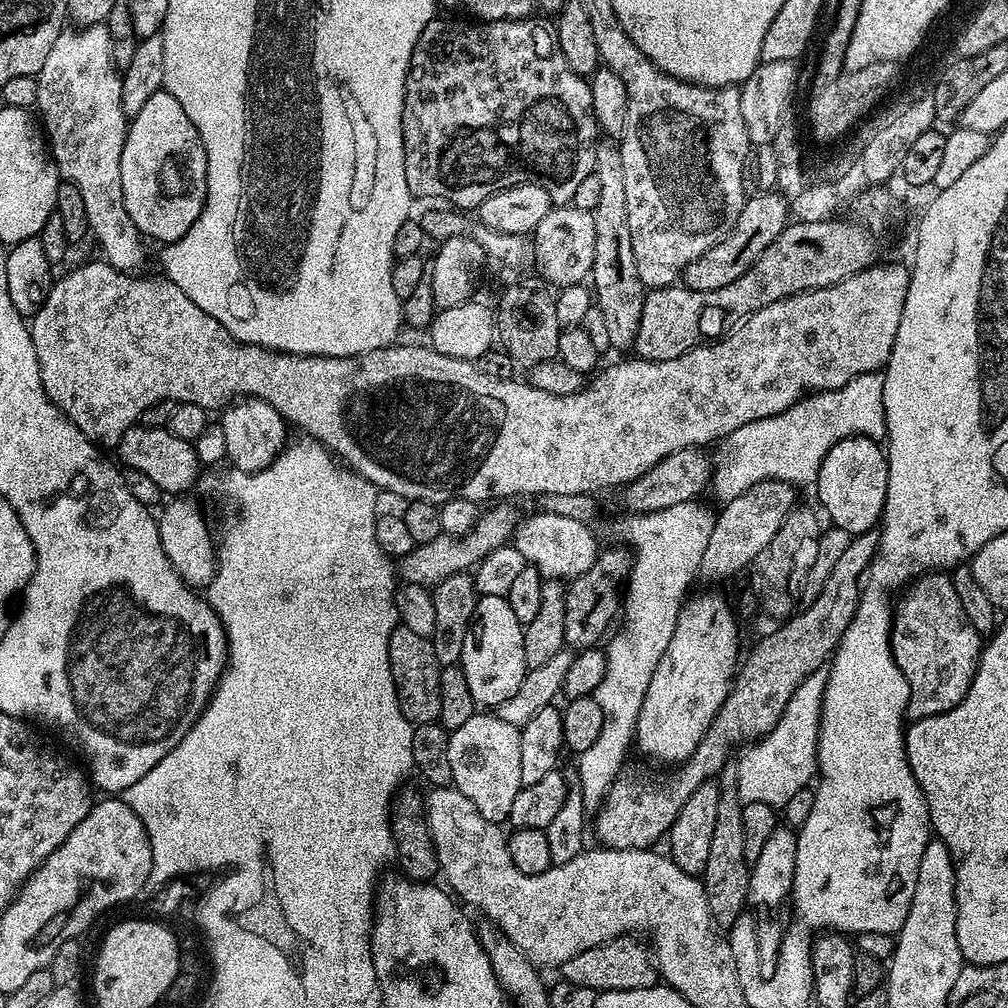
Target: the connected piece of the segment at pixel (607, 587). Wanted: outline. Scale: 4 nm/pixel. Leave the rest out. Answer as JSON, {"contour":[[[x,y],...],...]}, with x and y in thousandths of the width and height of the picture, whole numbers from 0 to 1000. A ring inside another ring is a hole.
{"contour":[[[600,543],[585,565],[563,580],[560,589],[562,593],[562,633],[560,638],[564,644],[578,645],[594,640],[596,638],[594,635],[598,636],[604,630],[603,622],[606,621],[607,614],[616,606],[617,577],[622,576],[628,553],[622,543],[612,543],[603,545]]]}

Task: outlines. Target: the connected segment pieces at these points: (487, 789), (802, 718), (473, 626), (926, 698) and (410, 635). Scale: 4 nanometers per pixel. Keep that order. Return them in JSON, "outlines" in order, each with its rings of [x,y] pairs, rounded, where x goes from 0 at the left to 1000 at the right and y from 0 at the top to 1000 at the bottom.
{"outlines":[[[[490,708],[480,709],[484,710],[470,709],[466,716],[447,723],[444,731],[446,768],[448,778],[470,796],[470,804],[478,808],[478,812],[499,818],[518,781],[516,723],[506,720],[506,716],[498,716],[498,712]]],[[[816,666],[809,667],[807,671],[800,673],[800,677],[796,677],[796,681],[788,685],[788,692],[784,692],[768,724],[737,743],[738,751],[730,758],[730,783],[738,798],[760,796],[767,800],[777,800],[792,784],[807,777],[812,766],[810,741],[813,727],[813,701],[817,695],[820,676],[821,672]]],[[[476,591],[473,594],[468,616],[462,625],[462,637],[458,637],[455,661],[462,669],[466,688],[474,700],[480,701],[481,698],[484,701],[481,703],[488,704],[493,698],[502,696],[502,692],[510,692],[510,688],[514,688],[514,681],[518,681],[525,662],[520,648],[520,620],[514,617],[510,605],[506,605],[503,591]]],[[[926,565],[910,571],[892,591],[885,612],[885,652],[901,678],[900,713],[938,708],[938,704],[946,704],[962,685],[972,659],[974,632],[962,621],[962,613],[958,613],[958,605],[954,605],[950,585],[946,585],[939,566]]],[[[394,621],[387,629],[385,638],[387,649],[387,665],[391,669],[395,700],[399,708],[408,718],[432,718],[436,715],[438,704],[438,688],[437,688],[437,664],[438,660],[431,649],[428,634],[419,629],[411,629],[411,625]]]]}

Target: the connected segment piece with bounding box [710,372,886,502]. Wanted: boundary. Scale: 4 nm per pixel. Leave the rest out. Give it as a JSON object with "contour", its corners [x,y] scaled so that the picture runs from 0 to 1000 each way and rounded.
{"contour":[[[860,369],[834,385],[807,389],[788,403],[776,407],[776,411],[728,427],[716,438],[718,453],[711,460],[709,457],[705,483],[714,484],[715,497],[721,498],[757,476],[778,476],[789,482],[809,481],[815,454],[819,454],[822,446],[840,433],[861,433],[870,438],[878,436],[876,382],[873,369]]]}

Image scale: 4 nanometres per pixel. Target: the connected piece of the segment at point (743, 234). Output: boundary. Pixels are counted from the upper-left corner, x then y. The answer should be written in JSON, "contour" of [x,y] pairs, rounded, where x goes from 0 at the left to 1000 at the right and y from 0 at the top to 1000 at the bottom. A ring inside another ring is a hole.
{"contour":[[[765,188],[746,192],[738,199],[738,207],[727,224],[726,229],[713,238],[700,252],[681,264],[677,275],[678,285],[689,290],[716,288],[716,284],[724,284],[724,280],[732,280],[748,260],[769,238],[784,218],[784,202],[773,189]]]}

